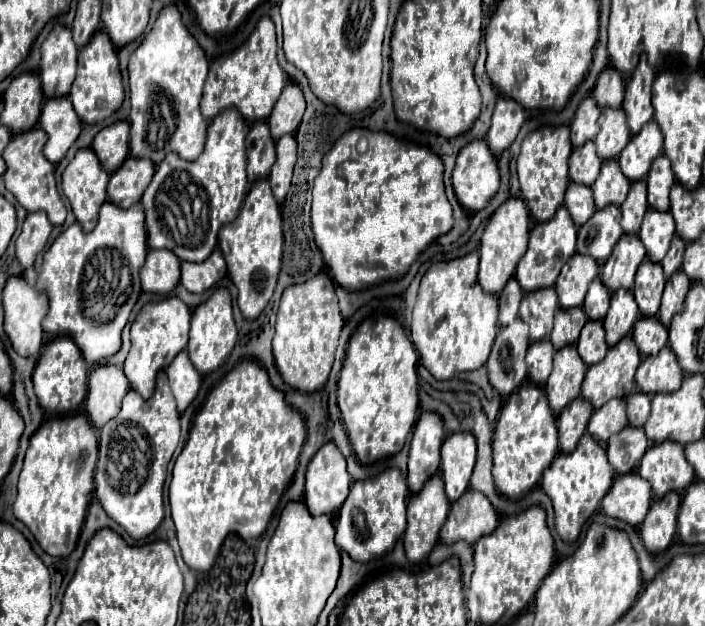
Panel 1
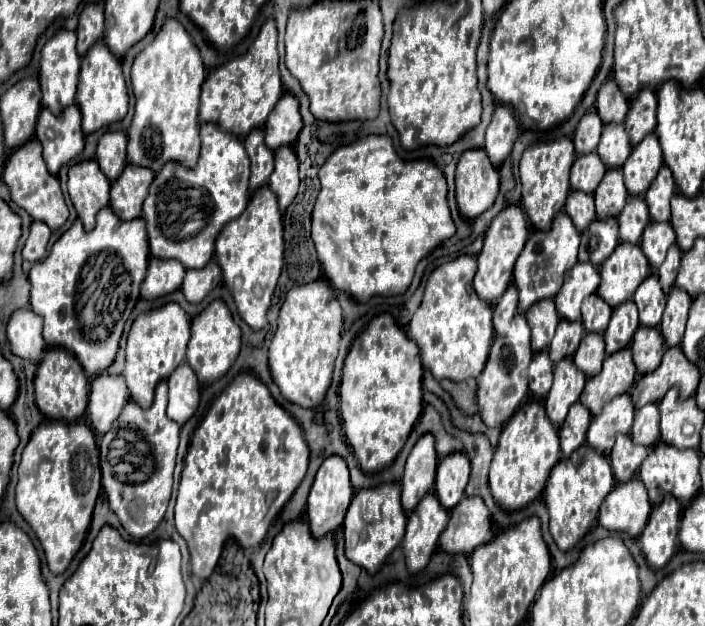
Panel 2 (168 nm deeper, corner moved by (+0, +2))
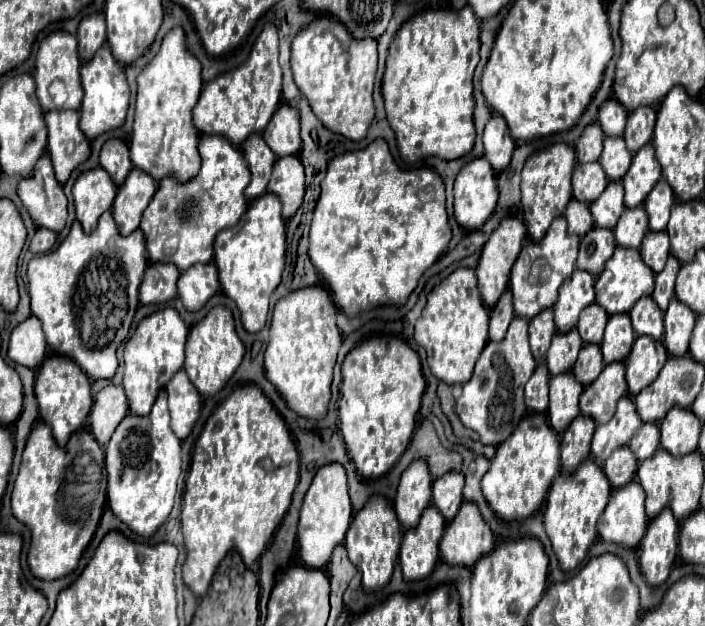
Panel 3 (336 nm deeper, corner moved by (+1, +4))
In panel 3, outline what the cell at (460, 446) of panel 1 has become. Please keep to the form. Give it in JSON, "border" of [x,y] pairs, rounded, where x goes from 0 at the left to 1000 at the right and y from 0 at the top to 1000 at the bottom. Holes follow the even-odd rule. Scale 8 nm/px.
{"border":[[[635,754],[624,760],[613,773],[613,805],[624,815],[633,831],[641,831],[655,805],[655,780],[658,780],[658,757]]]}

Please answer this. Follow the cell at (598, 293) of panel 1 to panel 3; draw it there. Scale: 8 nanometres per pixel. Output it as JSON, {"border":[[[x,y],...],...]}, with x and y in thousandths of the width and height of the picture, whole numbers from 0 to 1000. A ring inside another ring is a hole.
{"border":[[[837,486],[826,495],[820,511],[820,530],[831,550],[851,550],[857,537],[857,524],[862,514],[862,502],[848,486]]]}

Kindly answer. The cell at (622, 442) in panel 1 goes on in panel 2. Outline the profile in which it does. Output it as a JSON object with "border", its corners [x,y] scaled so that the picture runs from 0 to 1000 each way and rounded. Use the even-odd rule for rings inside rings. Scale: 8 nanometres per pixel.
{"border":[[[875,696],[875,706],[864,725],[872,767],[875,770],[895,767],[915,732],[918,732],[918,716],[898,709],[892,696]]]}

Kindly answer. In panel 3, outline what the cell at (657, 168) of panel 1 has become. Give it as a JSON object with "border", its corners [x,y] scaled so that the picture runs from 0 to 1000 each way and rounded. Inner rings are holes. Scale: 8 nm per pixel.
{"border":[[[936,284],[936,291],[925,300],[919,316],[913,319],[913,332],[922,351],[922,367],[945,367],[953,323],[956,323],[956,307],[950,294],[942,284]]]}

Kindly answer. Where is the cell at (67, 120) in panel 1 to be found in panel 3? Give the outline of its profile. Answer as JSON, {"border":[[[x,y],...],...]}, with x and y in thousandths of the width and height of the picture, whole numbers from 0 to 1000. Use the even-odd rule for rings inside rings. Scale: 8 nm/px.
{"border":[[[108,176],[65,179],[62,188],[68,204],[68,246],[82,291],[91,294],[99,275],[128,249],[128,227],[116,208],[111,208]]]}

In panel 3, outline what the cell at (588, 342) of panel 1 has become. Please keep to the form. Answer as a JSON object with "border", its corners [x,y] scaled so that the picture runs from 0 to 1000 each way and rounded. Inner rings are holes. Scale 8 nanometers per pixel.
{"border":[[[831,550],[823,559],[823,569],[820,569],[811,594],[828,617],[834,617],[837,610],[843,610],[851,601],[854,588],[857,588],[857,578],[854,578],[851,553],[848,550]]]}

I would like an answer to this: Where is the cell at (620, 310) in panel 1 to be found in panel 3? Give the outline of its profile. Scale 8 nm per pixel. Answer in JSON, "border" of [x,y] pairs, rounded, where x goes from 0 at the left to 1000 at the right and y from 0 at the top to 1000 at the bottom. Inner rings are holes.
{"border":[[[868,502],[862,508],[857,543],[851,550],[854,565],[857,565],[857,578],[865,581],[865,578],[888,575],[899,540],[902,537],[899,537],[894,505],[891,502]]]}

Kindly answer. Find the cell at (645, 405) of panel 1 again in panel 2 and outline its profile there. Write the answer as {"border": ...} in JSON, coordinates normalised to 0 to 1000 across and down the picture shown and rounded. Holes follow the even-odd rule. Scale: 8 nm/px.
{"border":[[[918,645],[904,655],[895,700],[901,703],[901,709],[912,709],[912,712],[926,712],[935,703],[935,652],[932,652],[932,645]]]}

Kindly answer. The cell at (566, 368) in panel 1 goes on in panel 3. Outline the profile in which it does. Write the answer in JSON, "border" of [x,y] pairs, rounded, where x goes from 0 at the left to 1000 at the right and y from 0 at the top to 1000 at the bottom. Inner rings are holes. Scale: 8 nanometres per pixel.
{"border":[[[797,594],[780,604],[780,645],[777,645],[777,674],[797,693],[803,681],[823,661],[820,642],[828,626],[828,617],[814,604],[811,594]]]}

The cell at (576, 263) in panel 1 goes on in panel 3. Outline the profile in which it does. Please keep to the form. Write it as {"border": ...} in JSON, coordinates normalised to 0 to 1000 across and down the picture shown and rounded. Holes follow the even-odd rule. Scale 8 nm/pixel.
{"border":[[[814,431],[794,460],[794,473],[786,486],[789,524],[806,530],[817,521],[826,492],[843,482],[843,441],[831,431]]]}

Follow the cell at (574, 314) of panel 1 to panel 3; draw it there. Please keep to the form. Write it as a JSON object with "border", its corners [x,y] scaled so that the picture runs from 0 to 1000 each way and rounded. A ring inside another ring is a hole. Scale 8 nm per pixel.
{"border":[[[817,524],[809,530],[800,530],[800,534],[789,530],[786,546],[783,546],[780,559],[774,562],[774,585],[777,585],[780,597],[797,597],[797,594],[811,591],[826,550],[828,546]]]}

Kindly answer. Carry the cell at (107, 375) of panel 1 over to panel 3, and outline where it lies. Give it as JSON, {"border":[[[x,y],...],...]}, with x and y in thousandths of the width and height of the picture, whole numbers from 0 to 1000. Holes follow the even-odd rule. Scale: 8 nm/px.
{"border":[[[153,613],[133,629],[133,649],[128,658],[128,690],[142,709],[150,709],[179,661],[182,636],[173,617]]]}

